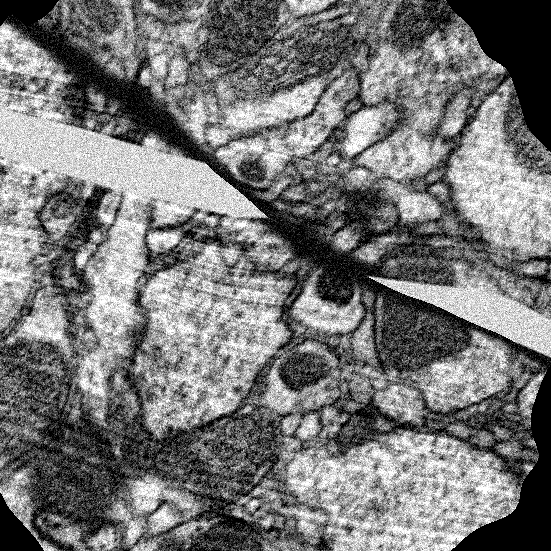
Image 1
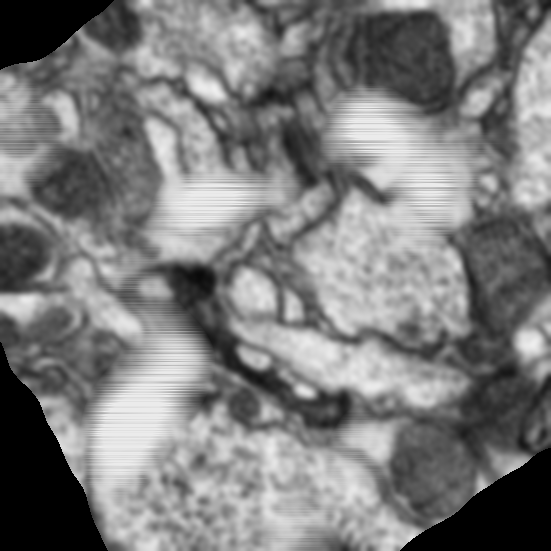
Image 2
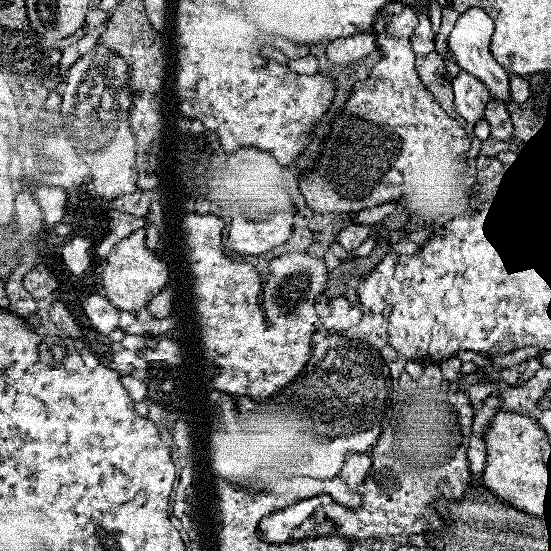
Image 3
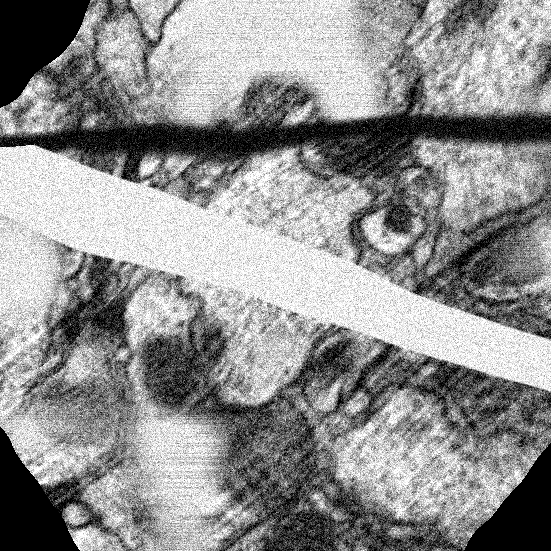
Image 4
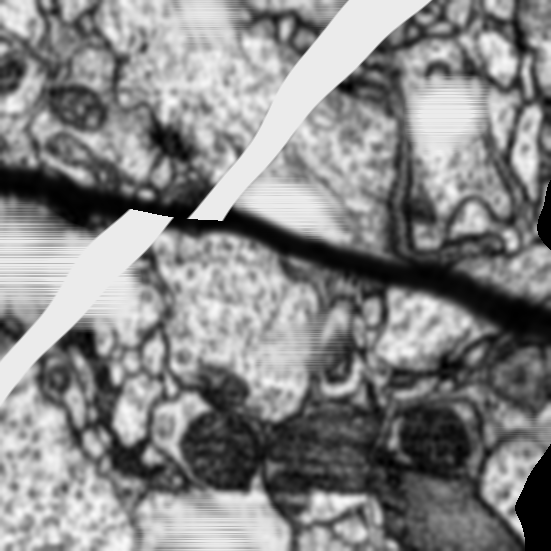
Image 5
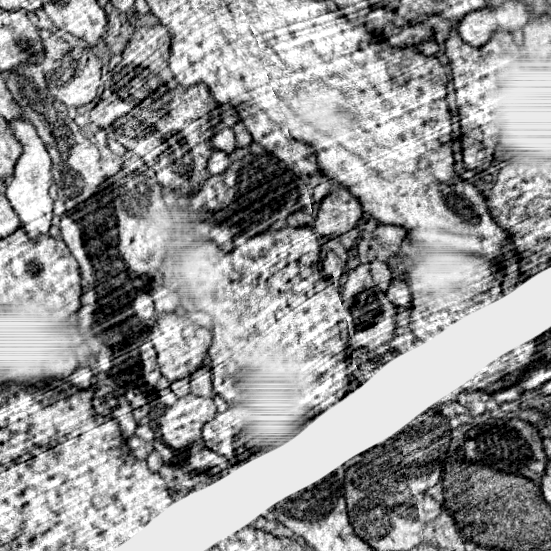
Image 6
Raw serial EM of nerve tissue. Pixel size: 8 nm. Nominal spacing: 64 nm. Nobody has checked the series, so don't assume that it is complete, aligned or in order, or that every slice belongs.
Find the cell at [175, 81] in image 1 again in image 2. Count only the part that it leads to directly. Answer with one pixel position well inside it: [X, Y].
[96, 245]

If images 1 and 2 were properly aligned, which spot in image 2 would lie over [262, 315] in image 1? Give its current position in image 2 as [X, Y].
[378, 218]

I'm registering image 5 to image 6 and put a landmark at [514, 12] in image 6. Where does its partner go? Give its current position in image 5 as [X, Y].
[478, 63]

